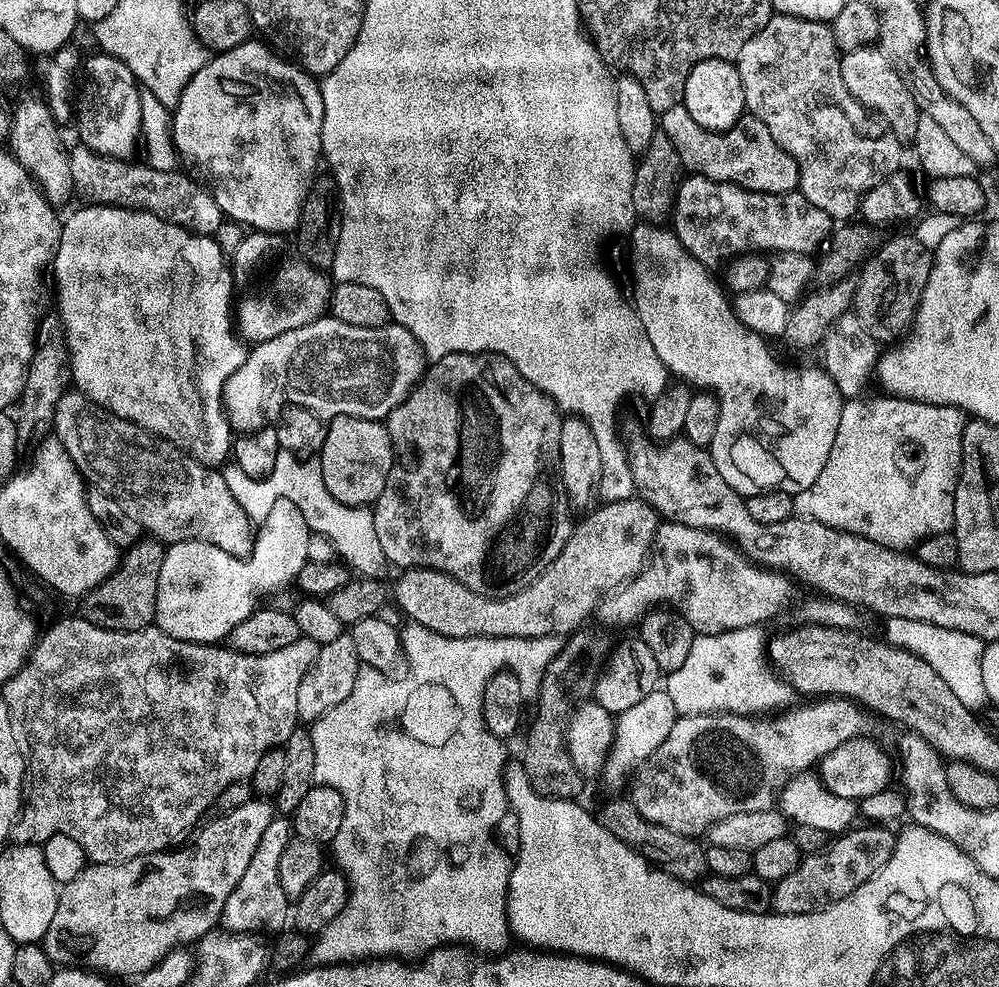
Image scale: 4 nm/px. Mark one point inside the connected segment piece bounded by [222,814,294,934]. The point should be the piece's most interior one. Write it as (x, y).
(258, 902)

